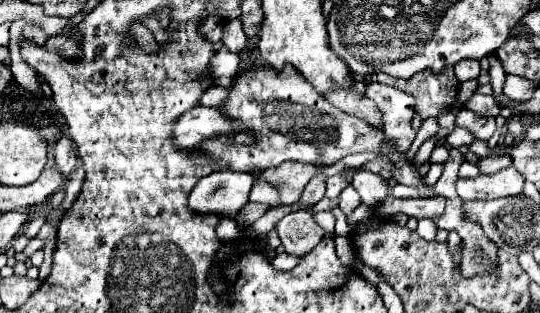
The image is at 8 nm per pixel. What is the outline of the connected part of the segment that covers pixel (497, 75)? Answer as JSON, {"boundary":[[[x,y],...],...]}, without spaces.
{"boundary":[[[488,55],[488,61],[490,61],[490,69],[488,69],[488,73],[490,73],[490,85],[492,85],[494,93],[500,93],[502,85],[504,85],[506,73],[504,73],[502,63],[500,63],[500,59],[496,55]]]}

